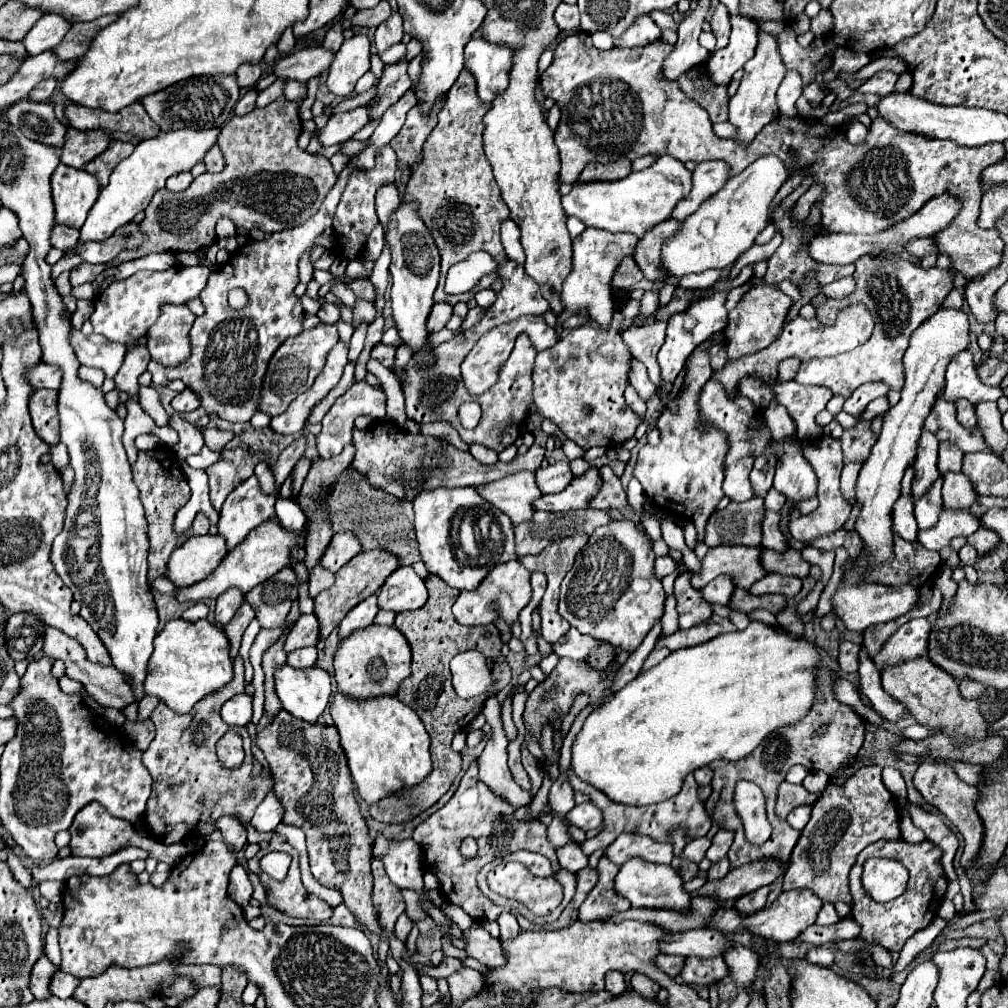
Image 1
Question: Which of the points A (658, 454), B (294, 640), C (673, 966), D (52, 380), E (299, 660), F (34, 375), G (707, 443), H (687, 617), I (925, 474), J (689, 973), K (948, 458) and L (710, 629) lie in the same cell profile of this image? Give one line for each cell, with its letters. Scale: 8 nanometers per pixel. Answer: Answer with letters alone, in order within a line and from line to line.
A G
B
C
D F
E
H
I
J
K
L

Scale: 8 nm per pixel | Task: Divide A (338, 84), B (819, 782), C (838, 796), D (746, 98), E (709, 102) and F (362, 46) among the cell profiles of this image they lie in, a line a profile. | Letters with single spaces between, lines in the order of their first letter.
A F
B
C
D
E

